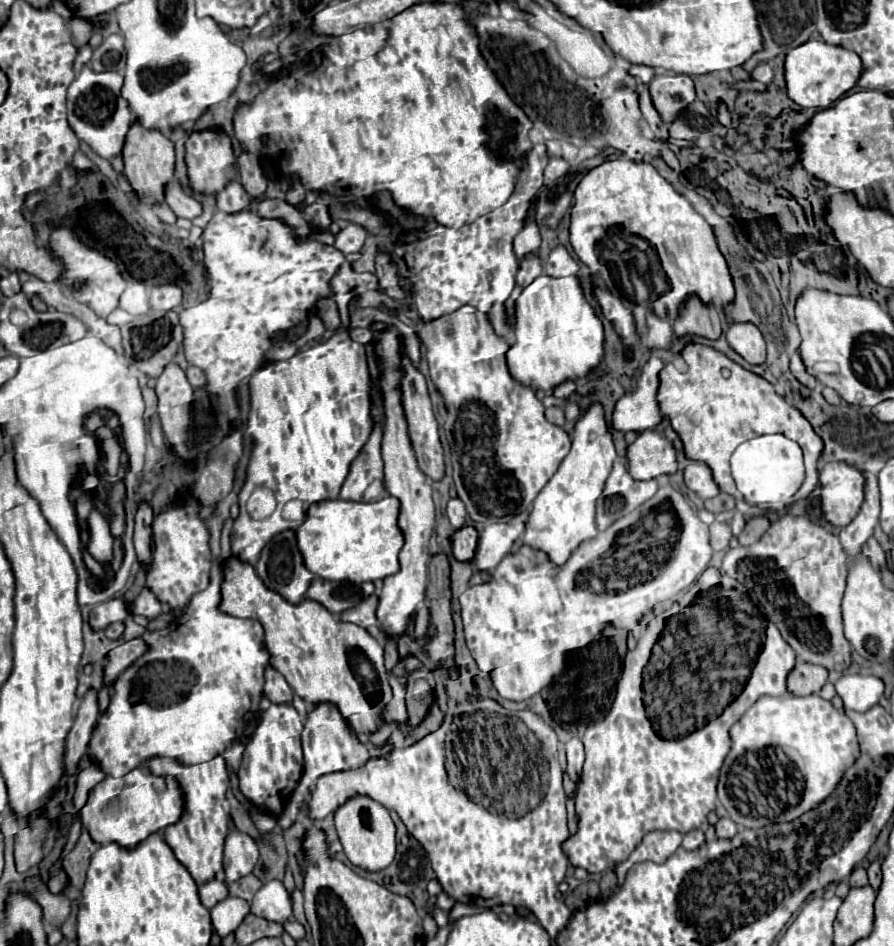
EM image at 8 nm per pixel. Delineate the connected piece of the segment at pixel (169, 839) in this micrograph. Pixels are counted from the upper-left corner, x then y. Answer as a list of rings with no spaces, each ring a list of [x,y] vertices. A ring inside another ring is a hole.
[[[216,755],[214,759],[198,765],[184,765],[170,757],[154,757],[146,761],[146,767],[154,775],[176,775],[186,797],[186,809],[176,825],[166,827],[166,843],[172,847],[176,859],[190,871],[198,885],[212,881],[214,875],[222,869],[224,839],[229,833],[229,818],[224,809],[224,801],[230,781],[224,757]]]

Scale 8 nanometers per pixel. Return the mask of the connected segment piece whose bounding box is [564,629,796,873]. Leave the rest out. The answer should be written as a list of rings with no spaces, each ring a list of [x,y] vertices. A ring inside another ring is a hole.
[[[764,629],[764,633],[758,635],[758,639],[762,639],[762,651],[758,653],[744,691],[718,719],[684,737],[688,741],[664,741],[654,733],[642,705],[642,671],[656,639],[658,633],[644,633],[636,649],[628,651],[610,711],[602,721],[592,723],[582,737],[586,763],[576,791],[578,833],[564,843],[564,851],[574,867],[582,867],[588,873],[612,871],[616,865],[624,863],[650,831],[674,829],[686,835],[708,819],[708,813],[716,809],[718,771],[730,751],[730,727],[758,697],[780,697],[786,693],[786,677],[796,659],[792,647],[778,631],[774,631],[772,641],[766,637]]]

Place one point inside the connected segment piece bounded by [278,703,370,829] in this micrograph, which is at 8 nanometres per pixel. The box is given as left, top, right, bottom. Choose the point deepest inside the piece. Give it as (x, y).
(329, 743)

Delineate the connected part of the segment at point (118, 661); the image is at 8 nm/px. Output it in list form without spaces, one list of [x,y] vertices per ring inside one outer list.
[[[136,637],[136,639],[130,639],[122,645],[118,645],[116,649],[112,649],[108,653],[108,665],[104,669],[106,673],[106,687],[98,693],[98,699],[100,699],[100,705],[110,701],[110,695],[108,695],[108,685],[122,673],[126,671],[138,657],[142,657],[144,653],[148,651],[148,643],[142,639],[142,637]]]

